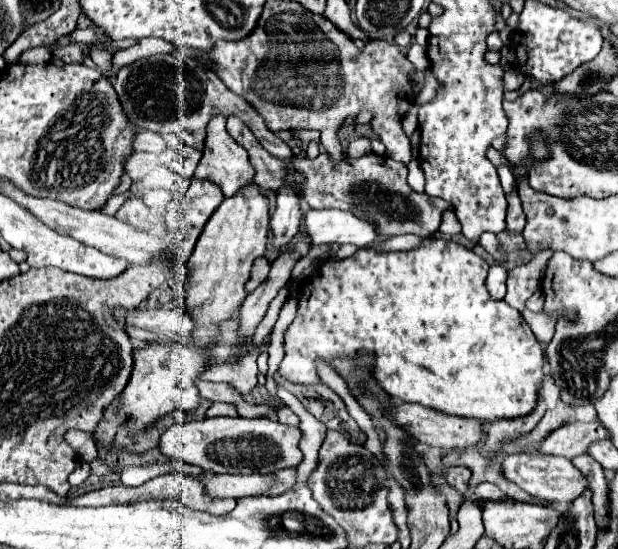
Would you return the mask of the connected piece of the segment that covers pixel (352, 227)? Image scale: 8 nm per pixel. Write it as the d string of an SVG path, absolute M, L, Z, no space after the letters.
M310 210L304 216L304 226L314 244L354 244L368 248L380 238L374 224L344 210Z

